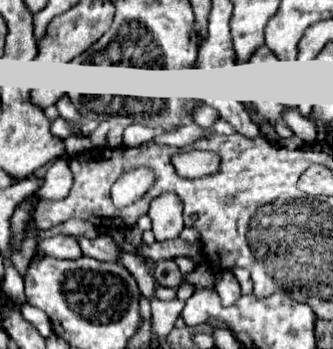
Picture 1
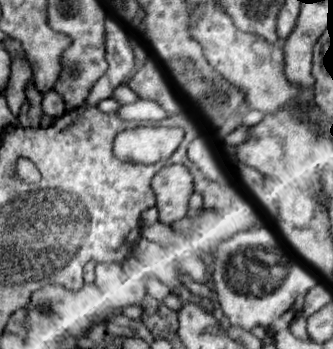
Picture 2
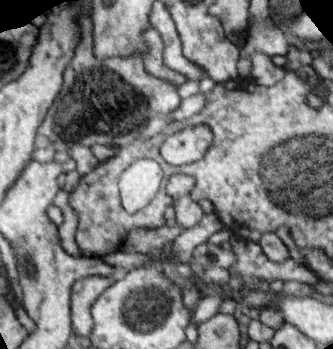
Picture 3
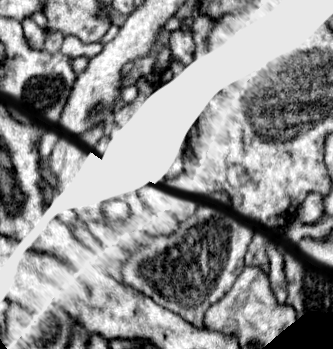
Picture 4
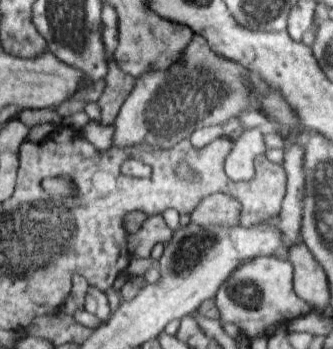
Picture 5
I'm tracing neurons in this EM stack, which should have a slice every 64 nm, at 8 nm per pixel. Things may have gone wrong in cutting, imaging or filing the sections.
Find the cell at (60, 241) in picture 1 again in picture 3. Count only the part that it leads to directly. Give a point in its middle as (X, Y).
(85, 293)

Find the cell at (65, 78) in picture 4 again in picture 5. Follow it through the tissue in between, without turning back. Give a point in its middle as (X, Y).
(260, 294)

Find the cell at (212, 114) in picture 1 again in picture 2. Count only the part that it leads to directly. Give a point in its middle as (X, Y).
(126, 96)

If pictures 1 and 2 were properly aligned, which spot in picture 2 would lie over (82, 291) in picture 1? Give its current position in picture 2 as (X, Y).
(270, 264)

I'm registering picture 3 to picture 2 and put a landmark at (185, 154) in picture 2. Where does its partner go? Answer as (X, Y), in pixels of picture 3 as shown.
(160, 170)

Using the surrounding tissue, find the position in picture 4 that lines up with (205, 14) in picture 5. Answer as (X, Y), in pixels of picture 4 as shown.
(193, 346)

